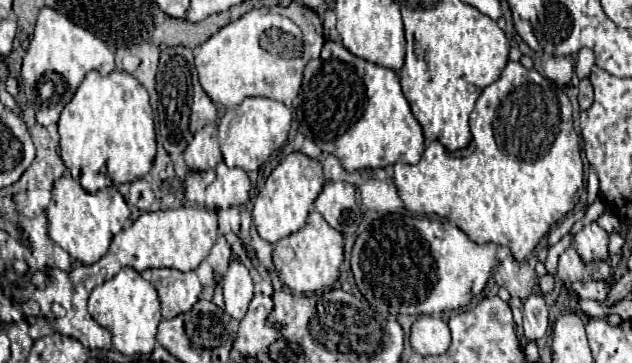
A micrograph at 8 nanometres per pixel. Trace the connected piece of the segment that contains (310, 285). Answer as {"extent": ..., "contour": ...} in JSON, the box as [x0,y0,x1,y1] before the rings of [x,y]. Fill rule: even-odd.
{"extent":[274,211,344,295],"contour":[[[318,211],[308,215],[306,227],[298,233],[292,233],[274,247],[274,267],[278,271],[280,281],[296,293],[310,295],[316,291],[330,289],[340,277],[340,265],[344,261],[344,239],[332,229]]]}

